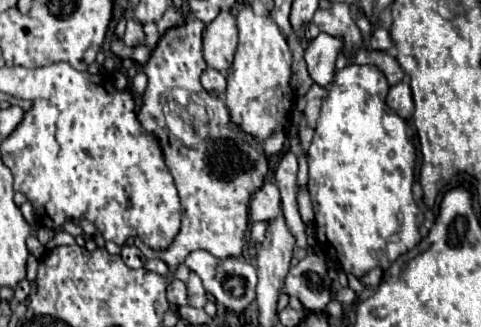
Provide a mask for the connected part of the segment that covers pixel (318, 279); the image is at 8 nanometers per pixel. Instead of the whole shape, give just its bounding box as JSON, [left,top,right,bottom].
[284,253,334,311]

